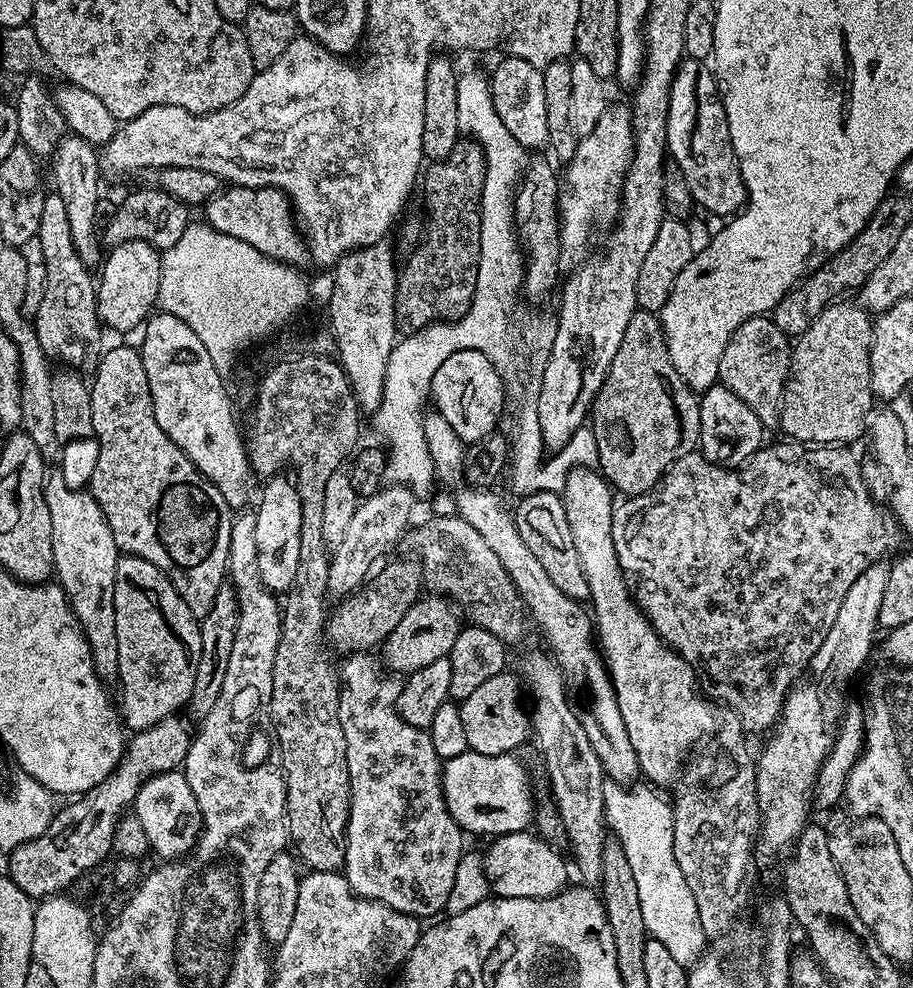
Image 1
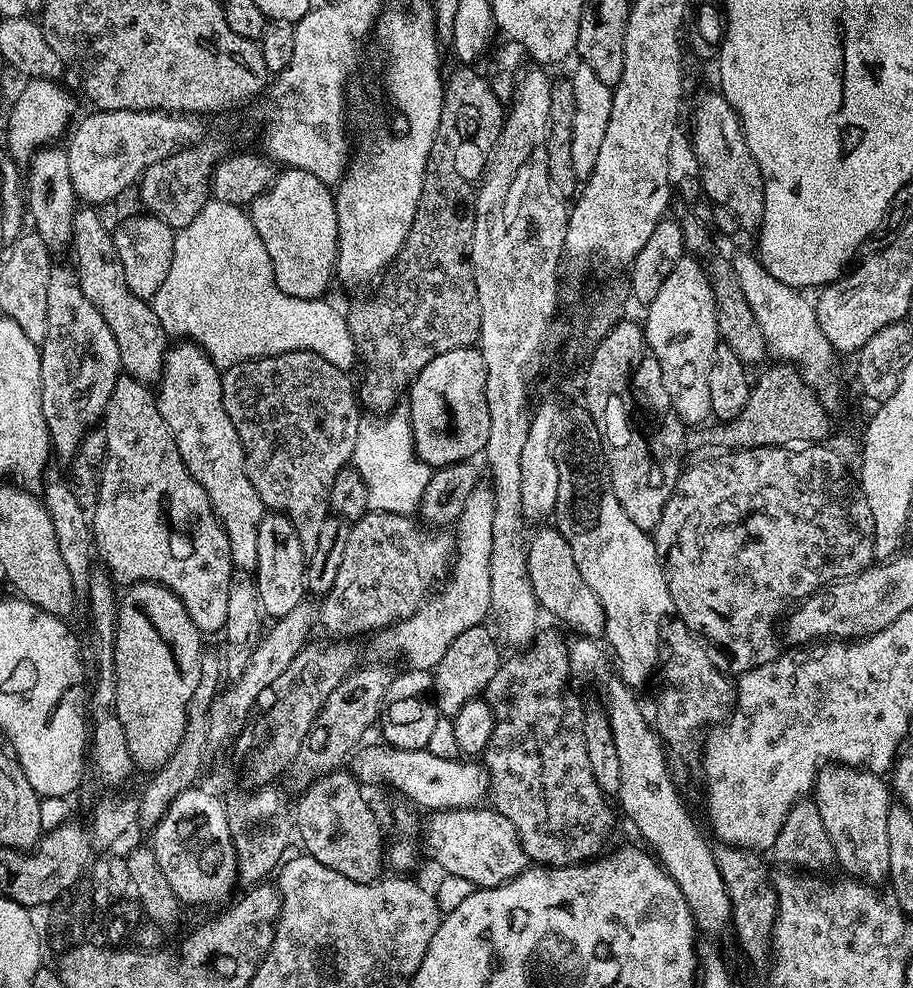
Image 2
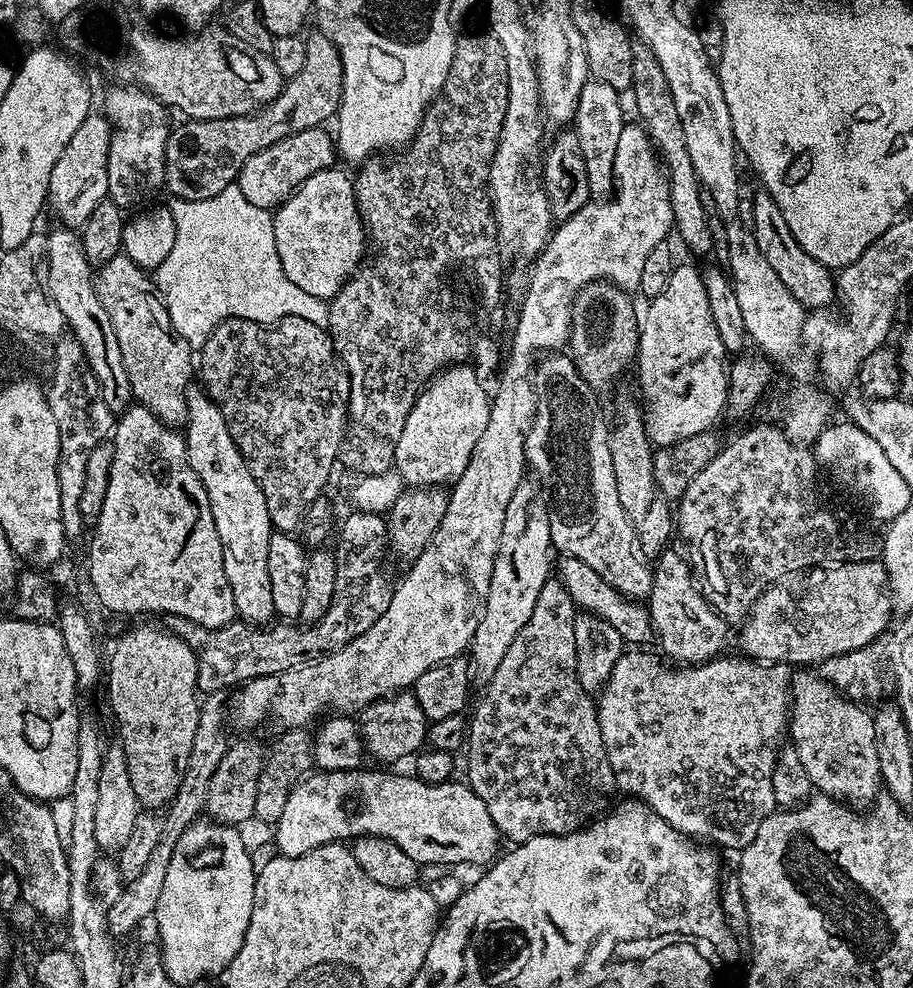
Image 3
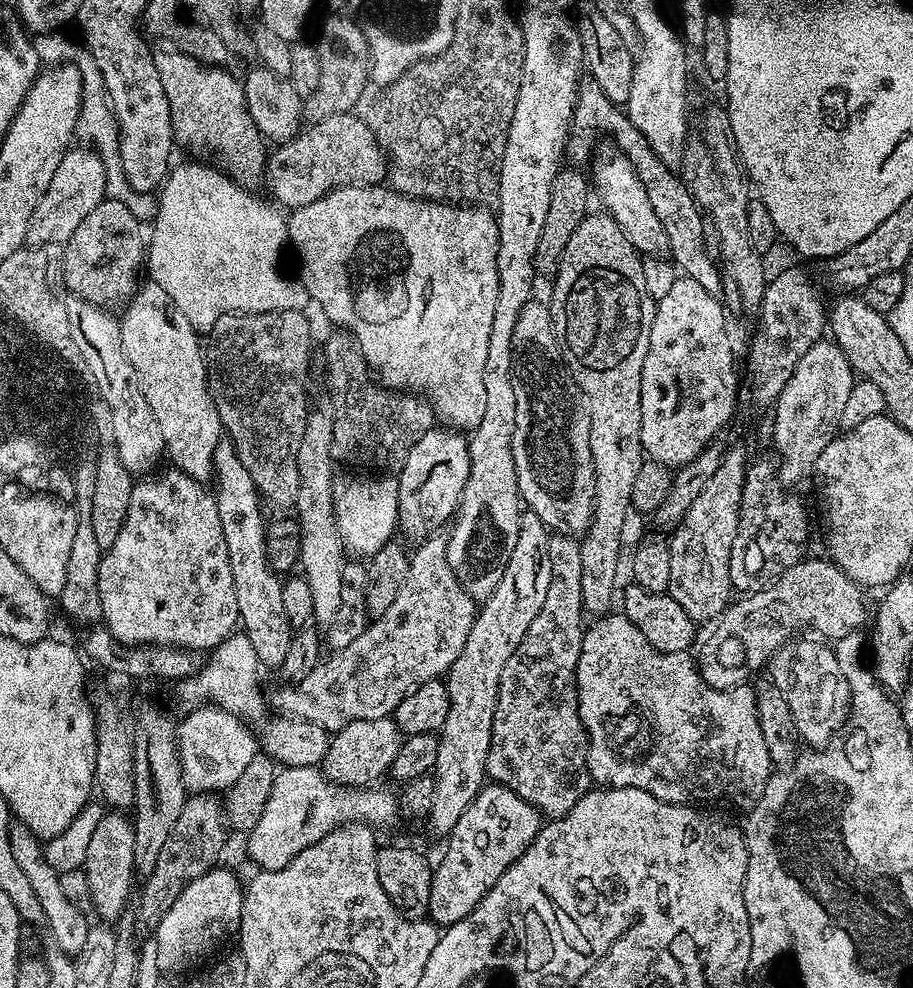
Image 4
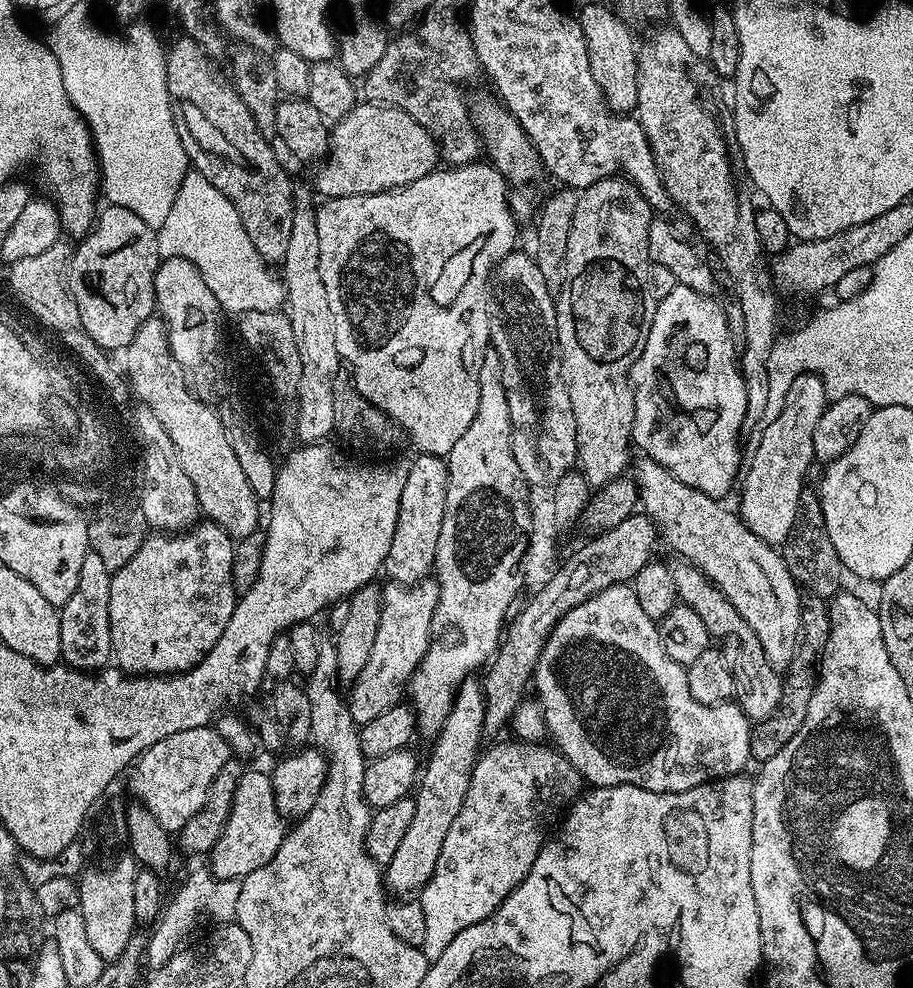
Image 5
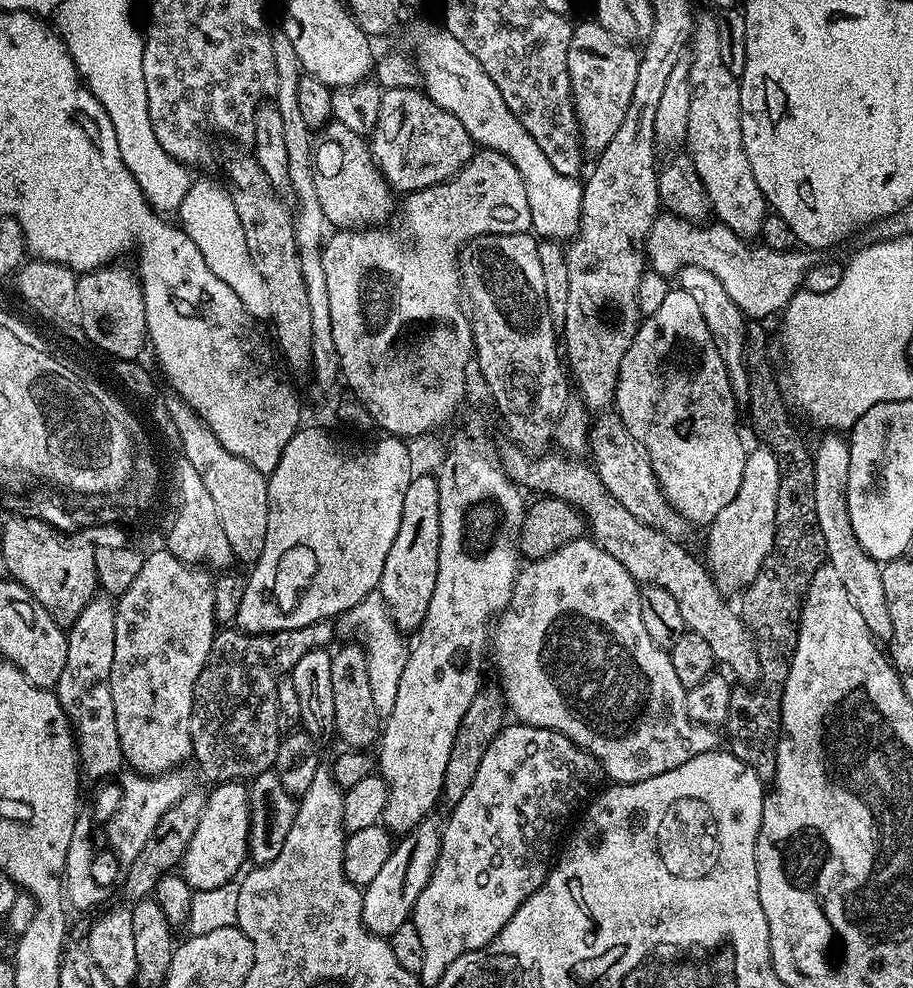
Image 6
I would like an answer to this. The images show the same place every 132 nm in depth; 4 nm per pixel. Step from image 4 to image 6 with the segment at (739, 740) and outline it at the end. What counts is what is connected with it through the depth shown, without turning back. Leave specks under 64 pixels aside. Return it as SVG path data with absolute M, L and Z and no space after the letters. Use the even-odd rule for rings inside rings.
M581 538L566 542L549 556L541 560L525 563L516 573L516 581L512 587L512 597L508 607L500 613L494 624L494 644L496 640L496 676L498 687L504 693L504 702L509 713L512 712L521 724L529 724L535 728L549 728L561 732L570 742L574 742L582 750L589 752L600 764L603 775L609 776L609 781L618 784L633 784L646 778L654 778L658 774L666 774L666 770L674 770L682 766L690 757L699 752L710 752L717 747L715 727L707 724L696 724L686 714L684 709L684 693L686 689L678 682L678 674L674 674L671 655L665 649L659 648L646 631L642 623L642 606L640 605L641 585L618 562L618 558L610 558L606 550L591 538Z

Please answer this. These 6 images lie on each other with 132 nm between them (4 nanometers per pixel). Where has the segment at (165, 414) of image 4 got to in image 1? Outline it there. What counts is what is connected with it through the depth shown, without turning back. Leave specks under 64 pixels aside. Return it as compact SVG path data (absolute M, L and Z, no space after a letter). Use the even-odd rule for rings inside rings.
M71 134L65 135L56 147L56 153L51 156L52 184L55 195L62 198L66 206L66 214L70 217L70 234L74 237L74 250L82 258L82 262L89 266L101 263L102 240L98 235L98 202L102 199L100 192L100 176L102 169L97 149L90 142Z

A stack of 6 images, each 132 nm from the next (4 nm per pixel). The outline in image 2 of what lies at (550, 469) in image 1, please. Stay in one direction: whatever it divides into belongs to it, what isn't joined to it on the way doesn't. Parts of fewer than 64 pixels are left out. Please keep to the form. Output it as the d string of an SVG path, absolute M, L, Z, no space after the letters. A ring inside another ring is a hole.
M397 407L372 419L376 420L361 419L358 442L350 461L362 482L366 482L368 507L374 512L389 512L399 516L415 513L426 494L426 486L430 486L434 470L416 454L407 407Z

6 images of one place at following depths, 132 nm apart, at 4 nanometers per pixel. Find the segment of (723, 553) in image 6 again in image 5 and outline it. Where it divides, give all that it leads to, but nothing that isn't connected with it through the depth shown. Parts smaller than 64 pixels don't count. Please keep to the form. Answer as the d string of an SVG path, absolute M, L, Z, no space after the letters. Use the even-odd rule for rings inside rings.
M805 374L800 376L792 383L792 389L790 390L790 394L784 403L782 414L778 414L778 418L769 420L763 425L763 428L765 427L764 433L761 434L760 441L757 442L756 449L754 449L752 452L752 461L750 461L749 464L747 461L746 471L742 476L742 484L744 480L744 489L742 489L740 492L740 508L738 507L738 515L740 519L744 521L744 525L746 525L746 527L749 528L751 532L757 536L757 538L766 541L770 545L782 546L785 544L785 542L788 540L789 534L792 533L792 527L795 526L797 516L800 513L800 498L806 491L806 485L804 485L804 475L811 470L812 464L814 465L814 461L816 460L816 455L814 454L814 426L818 426L818 418L822 418L822 414L824 413L825 408L828 407L829 403L830 401L828 399L828 395L826 394L826 390L824 389L824 384L822 381L820 381L819 376L815 374Z

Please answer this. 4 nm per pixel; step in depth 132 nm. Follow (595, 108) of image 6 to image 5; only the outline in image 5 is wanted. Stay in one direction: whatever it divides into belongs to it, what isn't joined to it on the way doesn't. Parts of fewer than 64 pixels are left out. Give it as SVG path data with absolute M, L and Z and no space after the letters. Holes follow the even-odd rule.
M588 4L578 12L582 34L586 34L588 43L590 74L594 74L598 90L602 90L608 111L632 114L635 113L638 102L638 47L636 48L631 30L627 28L629 25L617 16L604 4Z

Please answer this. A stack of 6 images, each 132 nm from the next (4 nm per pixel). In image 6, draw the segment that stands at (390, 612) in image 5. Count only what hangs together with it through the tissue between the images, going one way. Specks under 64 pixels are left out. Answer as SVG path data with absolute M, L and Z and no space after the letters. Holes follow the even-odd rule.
M379 591L366 594L366 598L358 602L358 606L342 613L338 618L338 624L344 632L357 632L358 635L364 636L362 647L364 656L368 659L370 694L374 698L374 710L380 717L388 717L390 710L394 710L394 694L398 690L398 678L402 678L402 670L406 666L406 658L410 651L405 633L392 620Z

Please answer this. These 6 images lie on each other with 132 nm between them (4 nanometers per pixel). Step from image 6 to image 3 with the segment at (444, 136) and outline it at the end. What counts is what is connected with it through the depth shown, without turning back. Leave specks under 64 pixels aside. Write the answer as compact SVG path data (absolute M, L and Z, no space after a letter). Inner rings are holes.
M323 127L302 130L254 154L254 158L244 163L238 177L242 194L246 194L247 200L254 202L254 206L275 210L292 197L299 184L306 182L310 174L318 174L318 170L333 167L338 160L338 151L333 137L329 133L328 137L324 131Z

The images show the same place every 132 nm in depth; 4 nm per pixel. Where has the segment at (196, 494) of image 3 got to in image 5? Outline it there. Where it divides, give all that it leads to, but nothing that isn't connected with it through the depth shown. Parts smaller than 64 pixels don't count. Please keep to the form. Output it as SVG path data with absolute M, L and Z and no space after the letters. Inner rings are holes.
M211 522L197 523L187 534L152 534L142 542L138 554L134 554L134 558L130 558L130 562L126 562L126 566L122 566L112 574L110 582L110 634L112 635L114 660L120 671L134 676L170 676L178 672L188 672L198 662L202 662L202 658L218 642L218 638L222 638L222 630L226 630L238 599L238 593L232 581L233 543L232 537L226 534L226 530L222 530L217 524Z

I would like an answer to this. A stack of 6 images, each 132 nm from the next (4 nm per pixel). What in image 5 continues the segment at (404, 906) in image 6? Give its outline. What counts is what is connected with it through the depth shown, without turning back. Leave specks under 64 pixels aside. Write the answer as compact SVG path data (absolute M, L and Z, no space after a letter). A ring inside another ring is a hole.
M469 678L456 691L450 714L435 735L432 754L428 764L426 760L423 765L414 792L414 818L394 858L383 869L382 879L393 897L415 897L430 882L434 866L438 866L438 854L442 854L442 841L454 818L458 818L462 802L466 802L466 790L472 785L472 771L481 755L480 740L484 737L484 690L479 679Z

